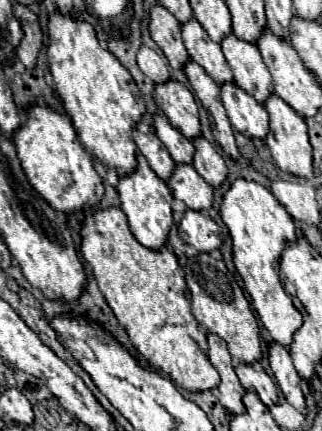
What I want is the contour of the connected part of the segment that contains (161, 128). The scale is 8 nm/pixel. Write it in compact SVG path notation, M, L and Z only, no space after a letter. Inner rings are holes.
M157 113L153 119L153 125L155 125L157 137L163 141L163 145L167 147L175 163L193 163L193 155L195 155L193 143L187 141L179 131L175 131L171 123L167 123L165 115Z

